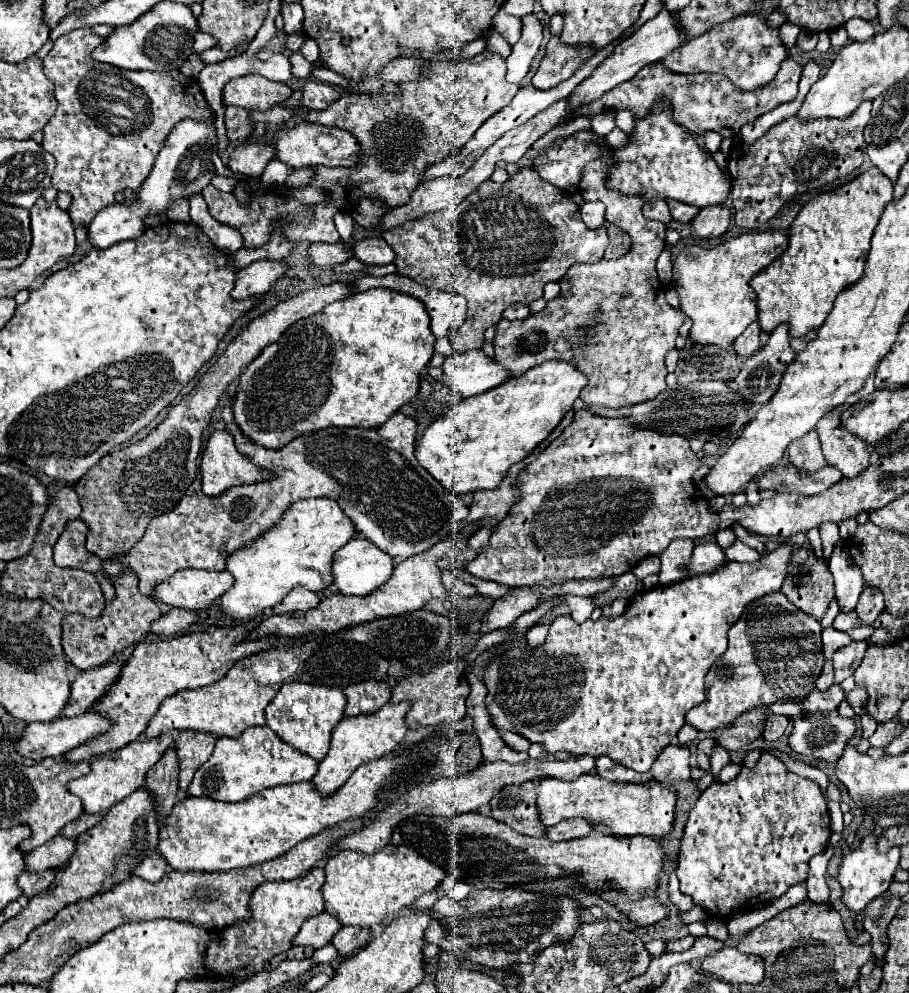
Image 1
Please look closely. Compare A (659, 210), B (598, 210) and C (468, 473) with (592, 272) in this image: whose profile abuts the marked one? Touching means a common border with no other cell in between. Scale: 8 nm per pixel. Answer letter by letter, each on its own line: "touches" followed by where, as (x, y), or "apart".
A: touches (651, 219)
B: touches (603, 204)
C: touches (558, 360)

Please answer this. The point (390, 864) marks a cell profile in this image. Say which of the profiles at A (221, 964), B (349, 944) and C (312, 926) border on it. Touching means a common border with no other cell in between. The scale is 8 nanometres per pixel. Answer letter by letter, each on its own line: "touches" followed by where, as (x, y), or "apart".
A: touches (322, 885)
B: touches (356, 925)
C: touches (335, 916)

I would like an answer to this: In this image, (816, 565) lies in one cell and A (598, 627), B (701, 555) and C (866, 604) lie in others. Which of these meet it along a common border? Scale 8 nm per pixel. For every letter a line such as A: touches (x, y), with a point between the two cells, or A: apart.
A: touches (787, 566)
B: apart
C: apart

